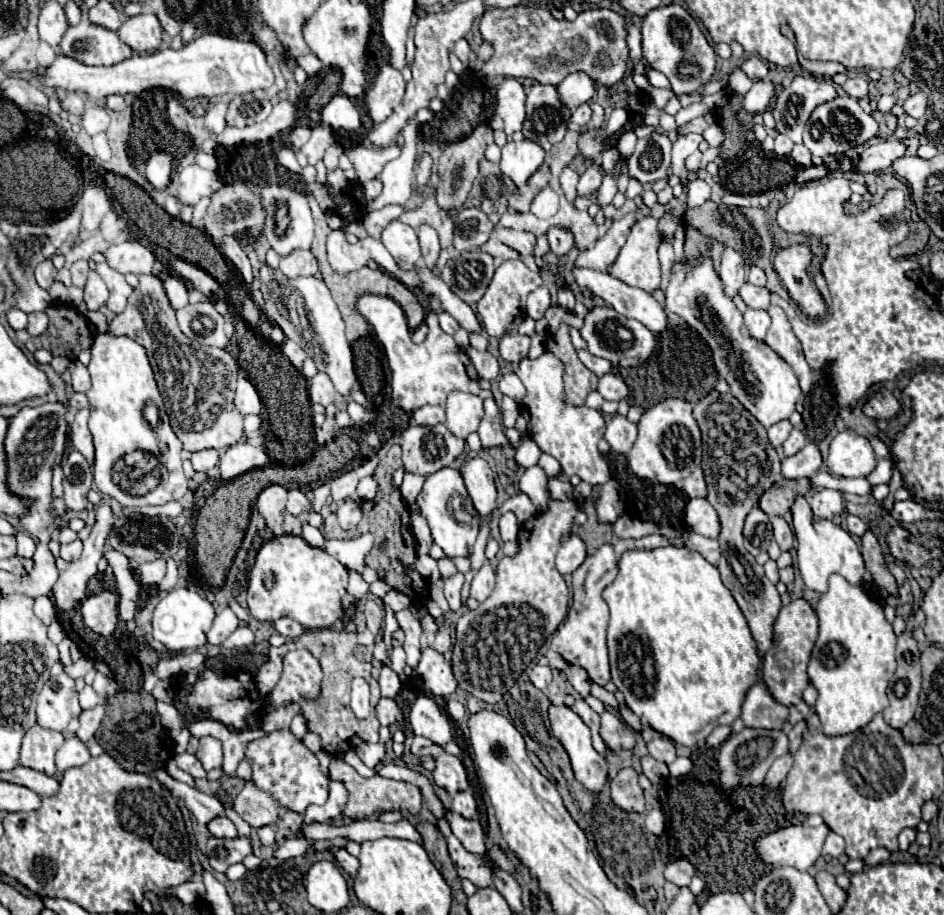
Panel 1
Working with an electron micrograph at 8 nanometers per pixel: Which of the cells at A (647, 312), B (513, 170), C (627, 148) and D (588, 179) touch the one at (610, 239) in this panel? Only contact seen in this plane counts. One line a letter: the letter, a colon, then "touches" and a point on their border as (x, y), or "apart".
A: touches (591, 268)
B: apart
C: apart
D: apart

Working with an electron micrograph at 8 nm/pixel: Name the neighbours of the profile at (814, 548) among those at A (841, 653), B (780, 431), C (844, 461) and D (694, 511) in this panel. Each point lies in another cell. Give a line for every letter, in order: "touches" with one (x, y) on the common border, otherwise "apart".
A: touches (843, 577)
B: apart
C: apart
D: apart

